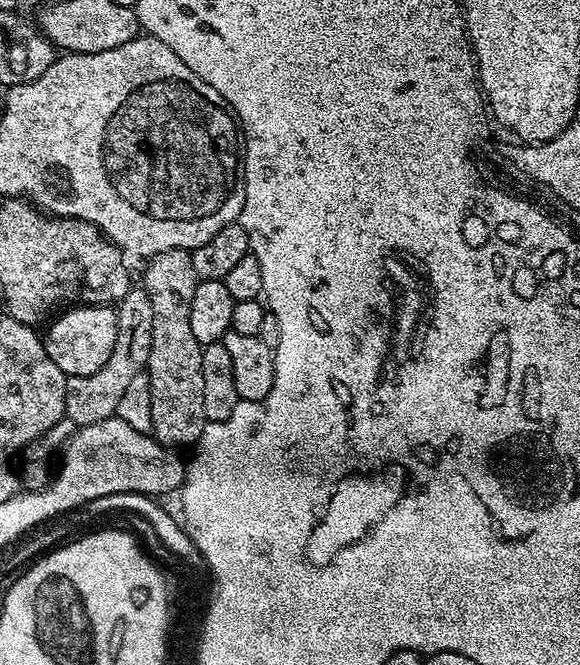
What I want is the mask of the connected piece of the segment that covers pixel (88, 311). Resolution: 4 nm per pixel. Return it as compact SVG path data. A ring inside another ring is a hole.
M72 306L61 311L56 318L48 328L48 336L46 332L43 337L43 342L50 358L54 358L58 370L62 370L65 376L85 376L102 370L102 366L106 366L110 358L110 350L114 350L118 326L115 307Z

